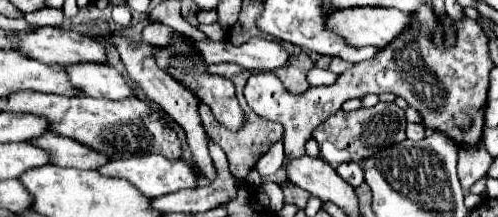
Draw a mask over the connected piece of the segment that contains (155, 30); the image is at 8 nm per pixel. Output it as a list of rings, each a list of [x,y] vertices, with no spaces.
[[[147,24],[141,32],[141,40],[143,42],[149,42],[153,46],[165,46],[171,42],[171,34],[173,30],[169,26],[163,26],[163,24]]]

